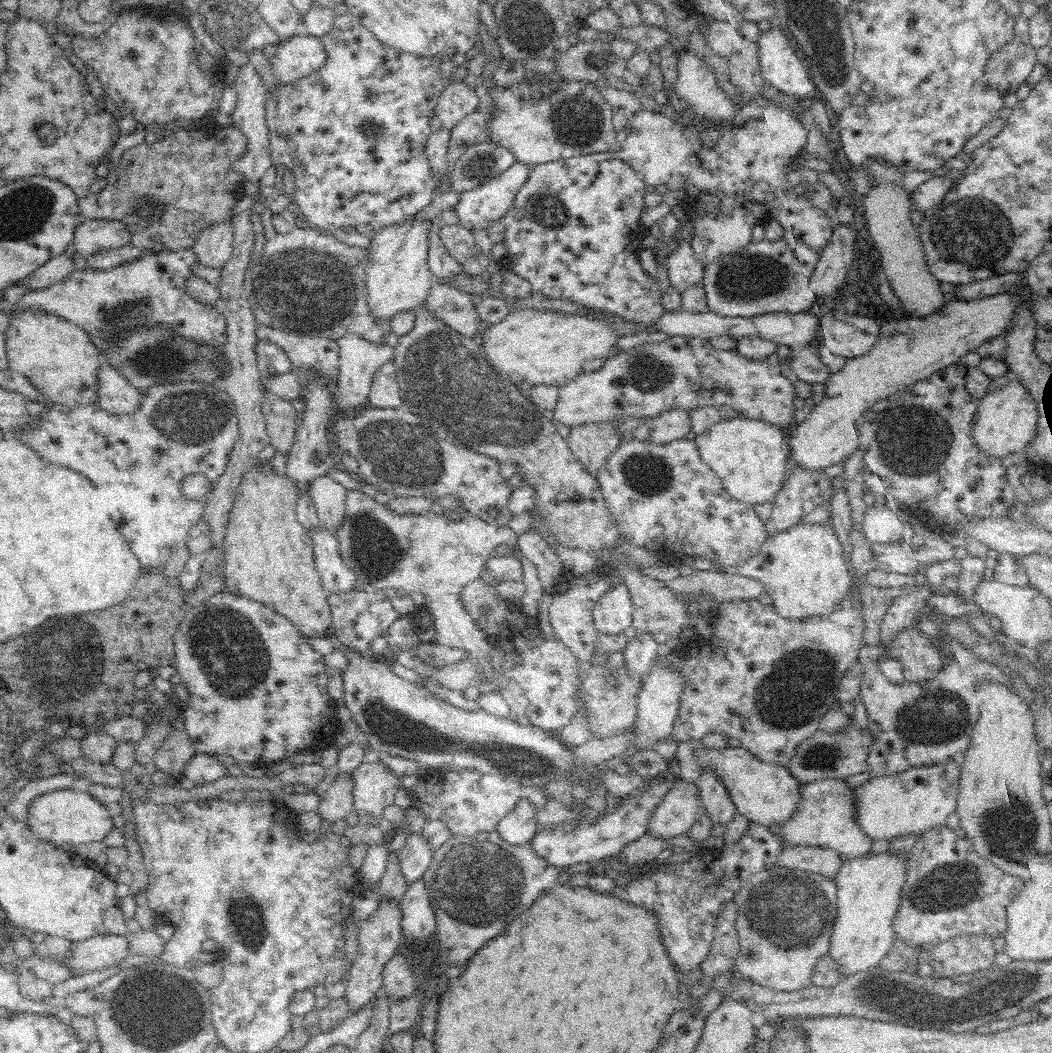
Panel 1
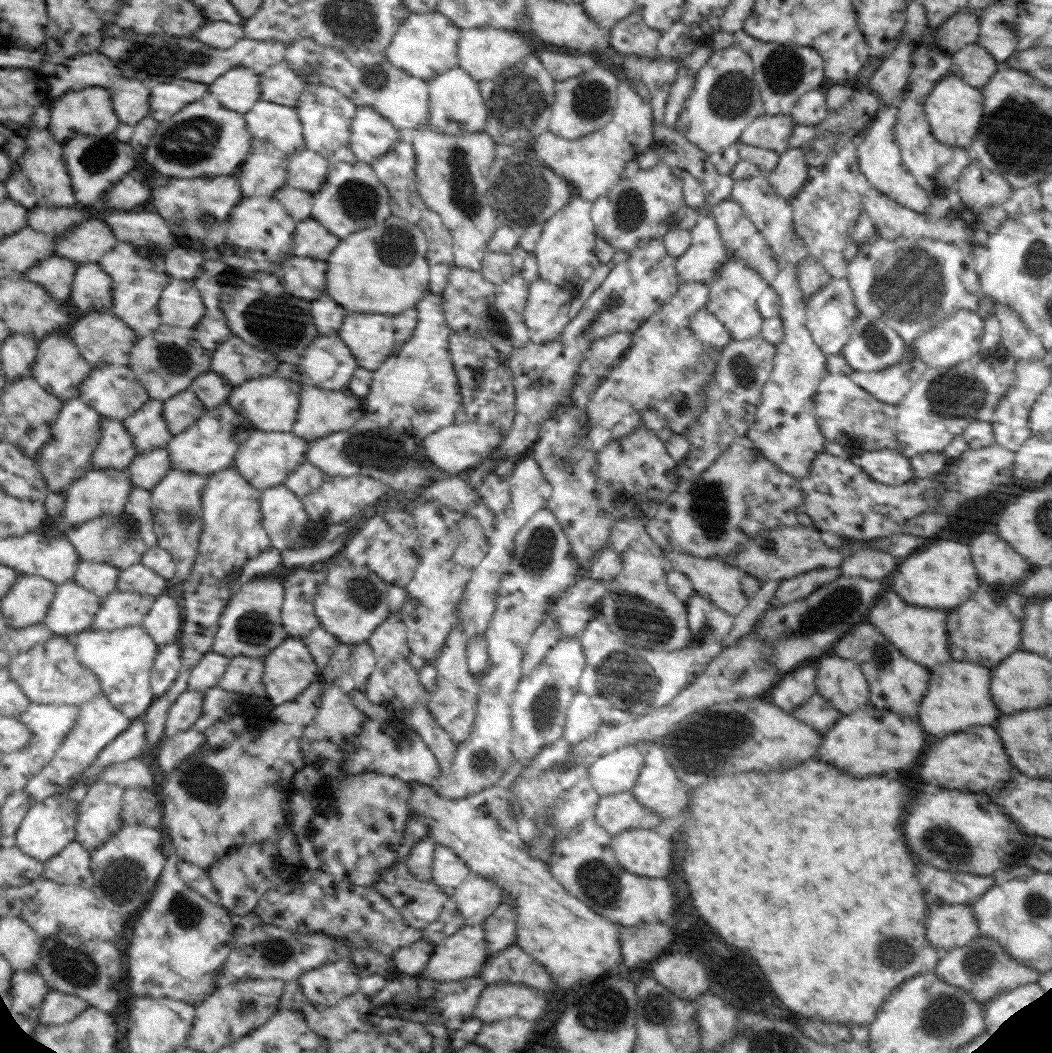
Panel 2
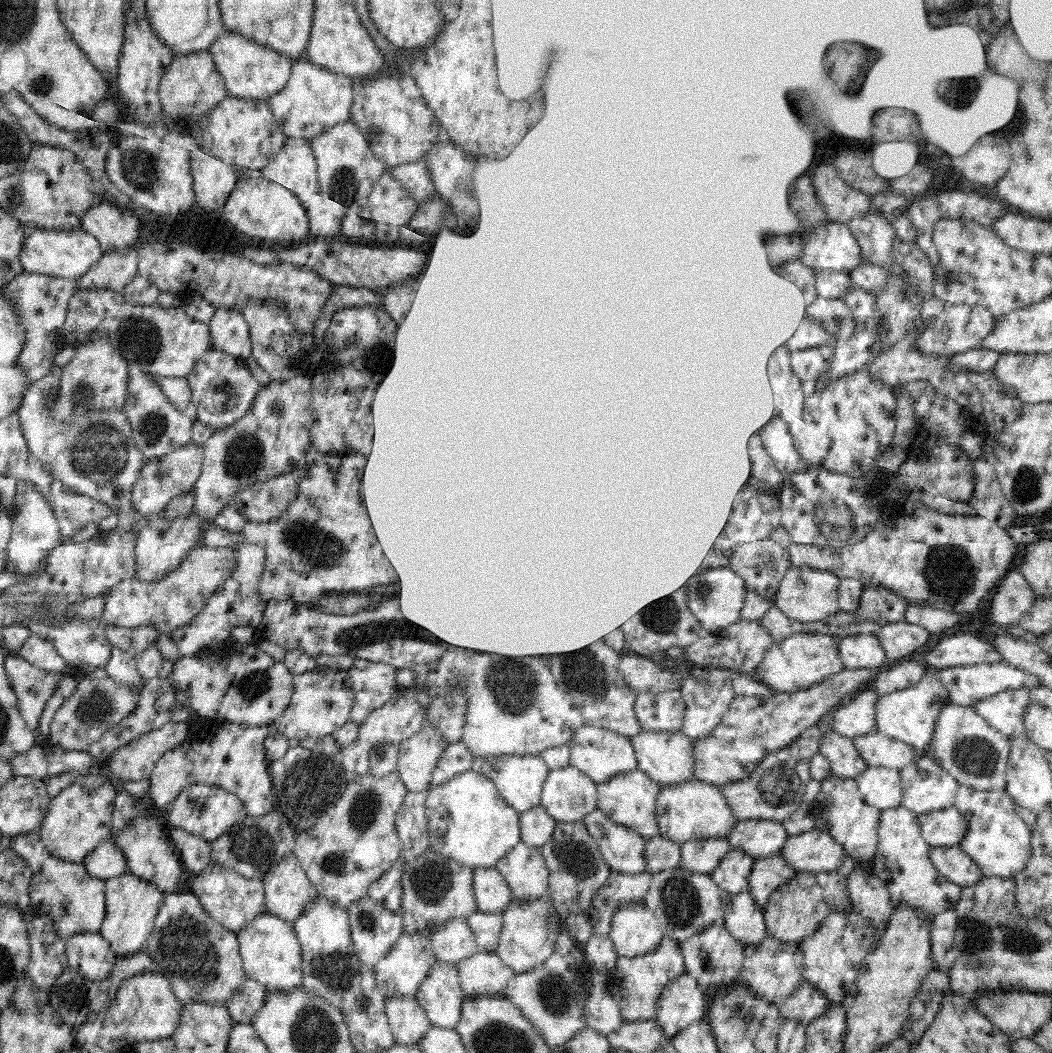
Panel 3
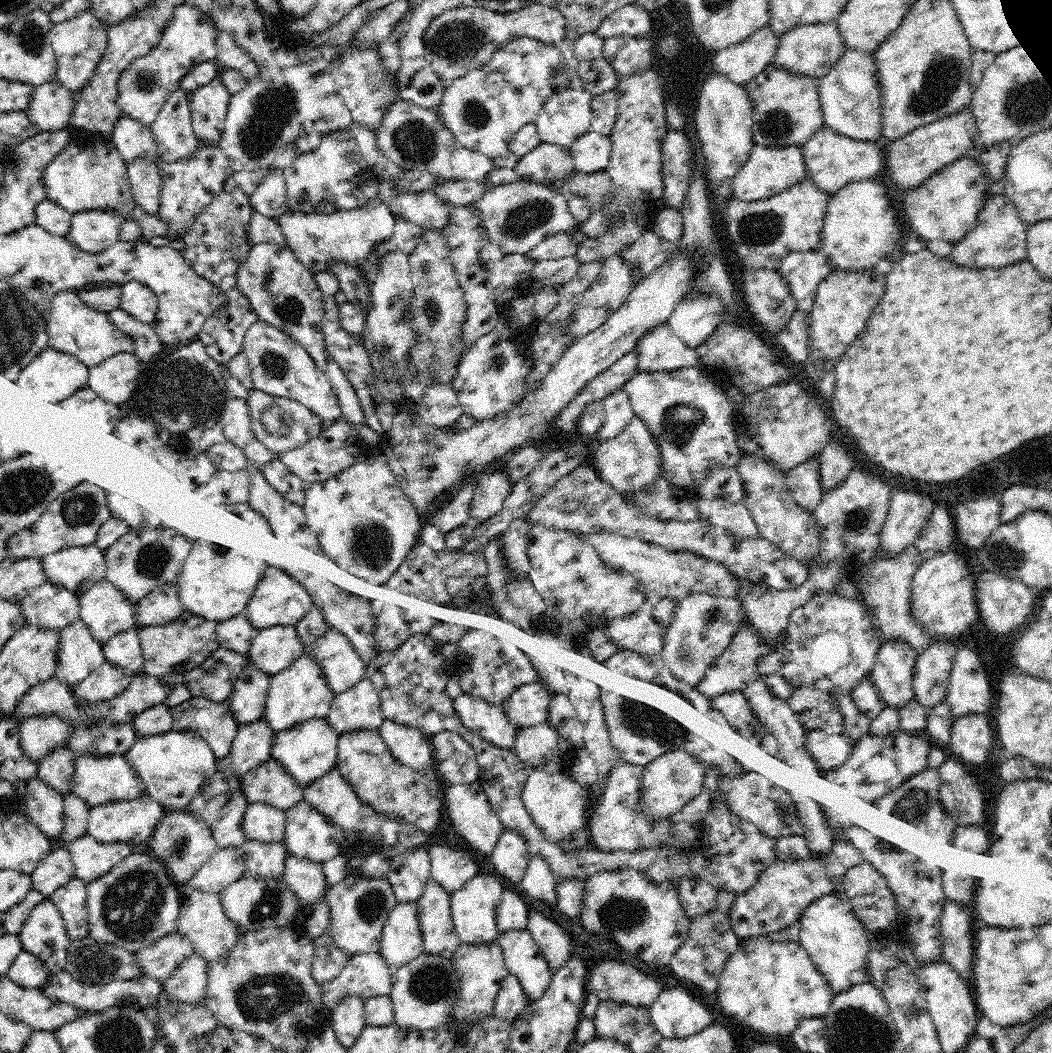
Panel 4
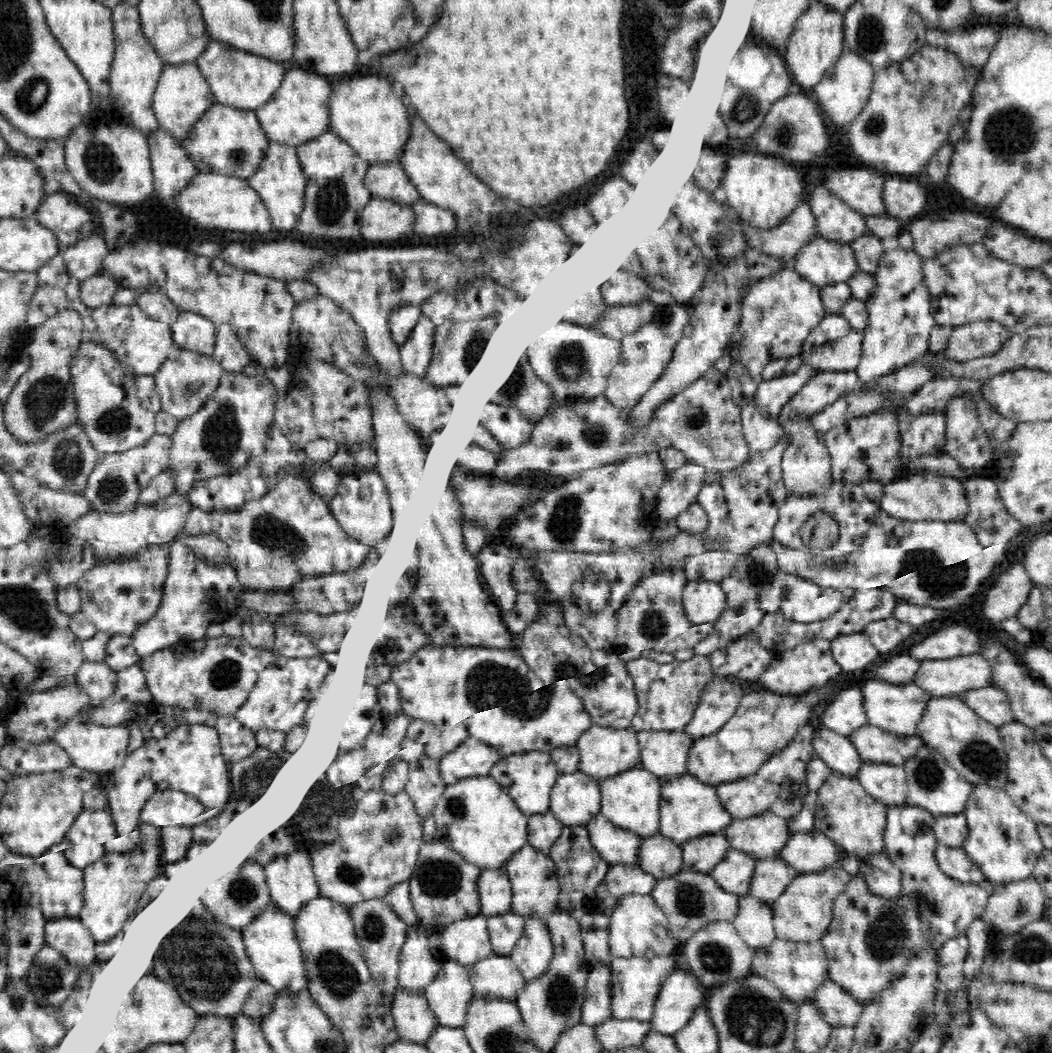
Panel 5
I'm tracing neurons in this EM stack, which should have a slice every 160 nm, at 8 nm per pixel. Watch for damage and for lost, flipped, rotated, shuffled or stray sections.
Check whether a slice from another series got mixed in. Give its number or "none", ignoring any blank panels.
1

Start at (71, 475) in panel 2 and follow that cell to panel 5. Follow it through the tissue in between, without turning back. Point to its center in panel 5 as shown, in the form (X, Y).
(803, 914)

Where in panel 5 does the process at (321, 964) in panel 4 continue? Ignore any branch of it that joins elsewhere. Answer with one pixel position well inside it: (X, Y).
(880, 873)

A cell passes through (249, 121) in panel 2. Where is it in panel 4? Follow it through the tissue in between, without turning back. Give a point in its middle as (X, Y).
(51, 607)

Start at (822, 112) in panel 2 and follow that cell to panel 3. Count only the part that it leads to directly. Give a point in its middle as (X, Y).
(39, 651)

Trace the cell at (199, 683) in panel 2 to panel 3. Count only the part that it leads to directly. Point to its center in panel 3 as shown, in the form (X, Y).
(858, 651)

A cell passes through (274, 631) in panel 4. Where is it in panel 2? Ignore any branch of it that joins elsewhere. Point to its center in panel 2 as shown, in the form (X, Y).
(326, 363)

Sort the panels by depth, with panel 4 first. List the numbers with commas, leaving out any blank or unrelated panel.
4, 5, 3, 2

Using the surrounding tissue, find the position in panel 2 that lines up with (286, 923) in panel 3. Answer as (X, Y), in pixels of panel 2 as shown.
(441, 68)

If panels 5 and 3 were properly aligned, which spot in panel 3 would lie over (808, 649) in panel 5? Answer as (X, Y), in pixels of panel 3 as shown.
(801, 653)

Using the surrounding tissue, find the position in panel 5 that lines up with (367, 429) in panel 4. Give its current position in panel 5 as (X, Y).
(383, 655)

